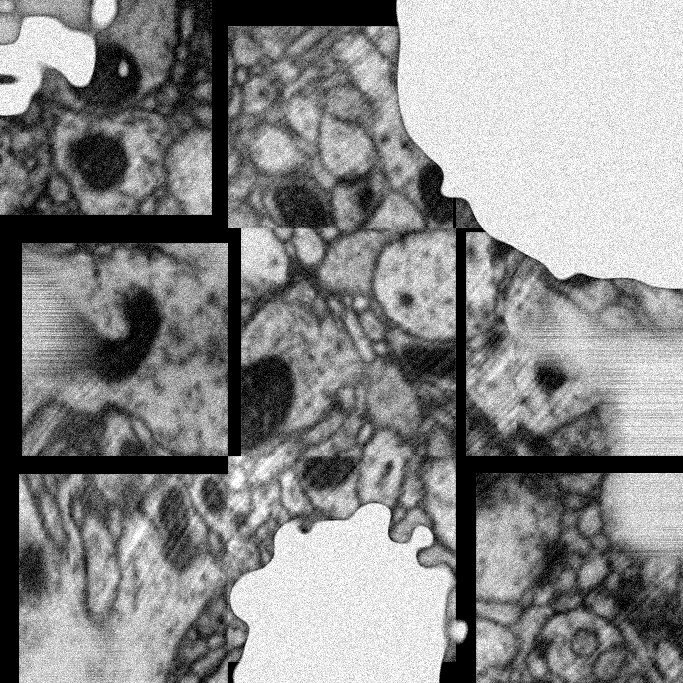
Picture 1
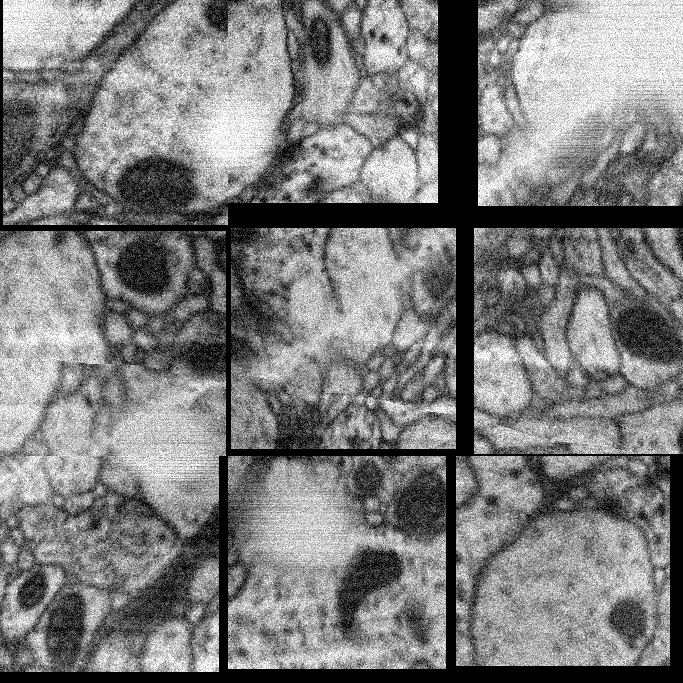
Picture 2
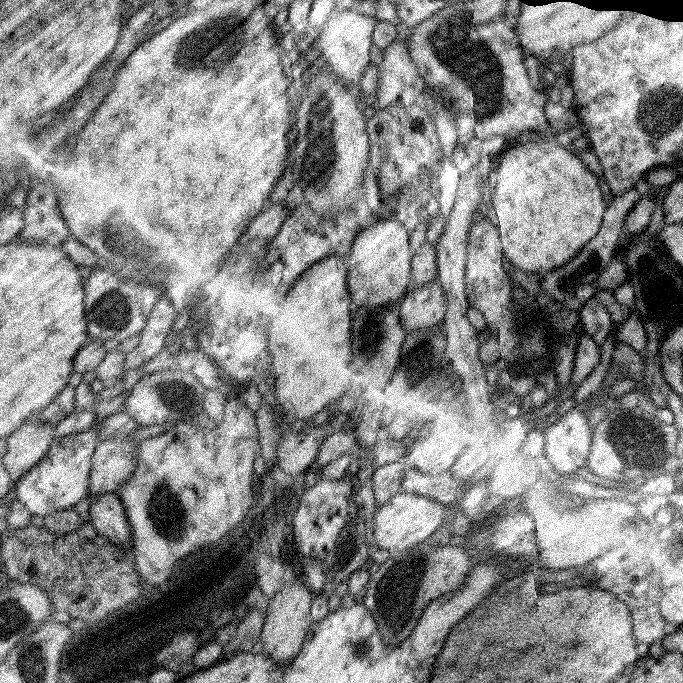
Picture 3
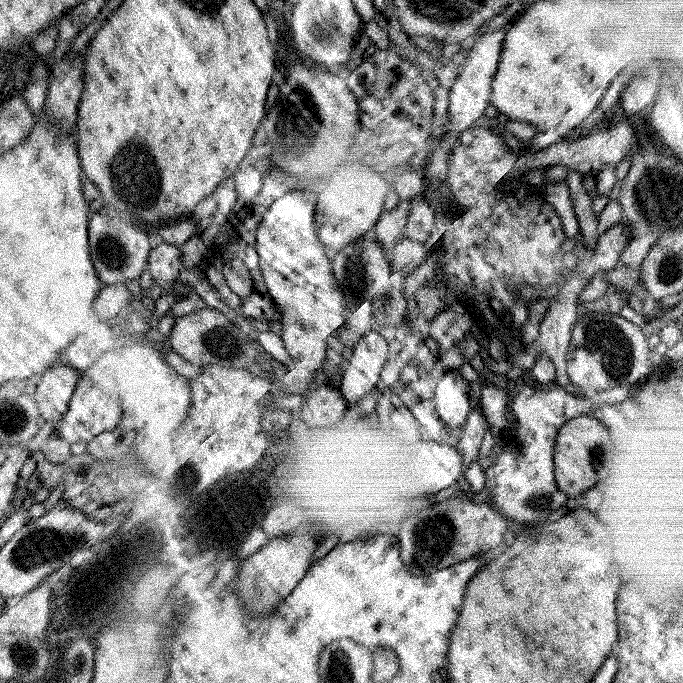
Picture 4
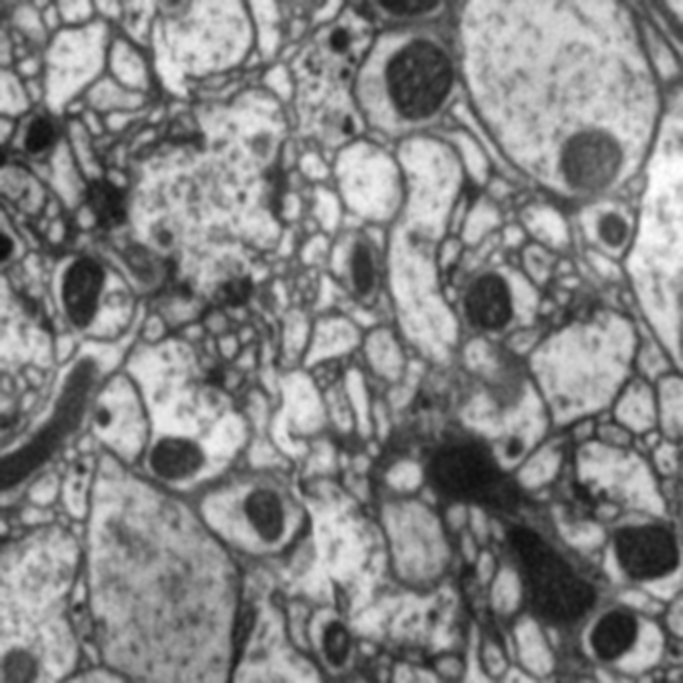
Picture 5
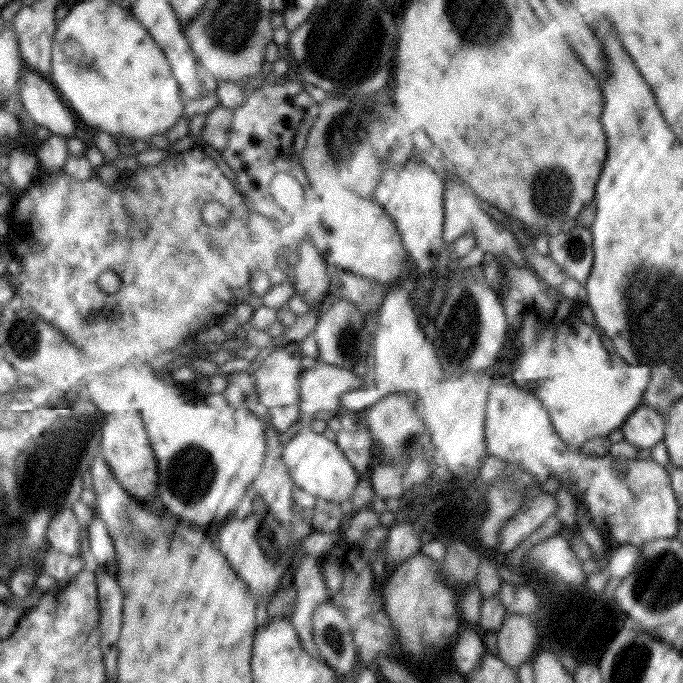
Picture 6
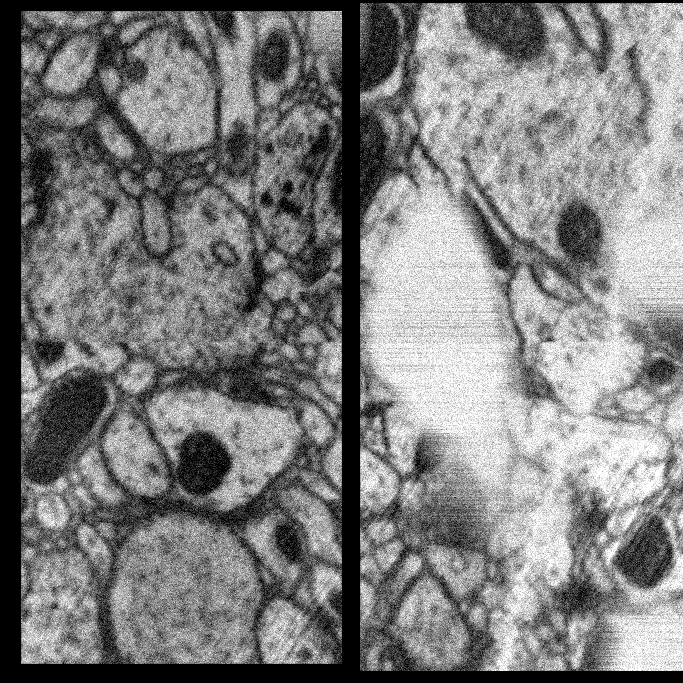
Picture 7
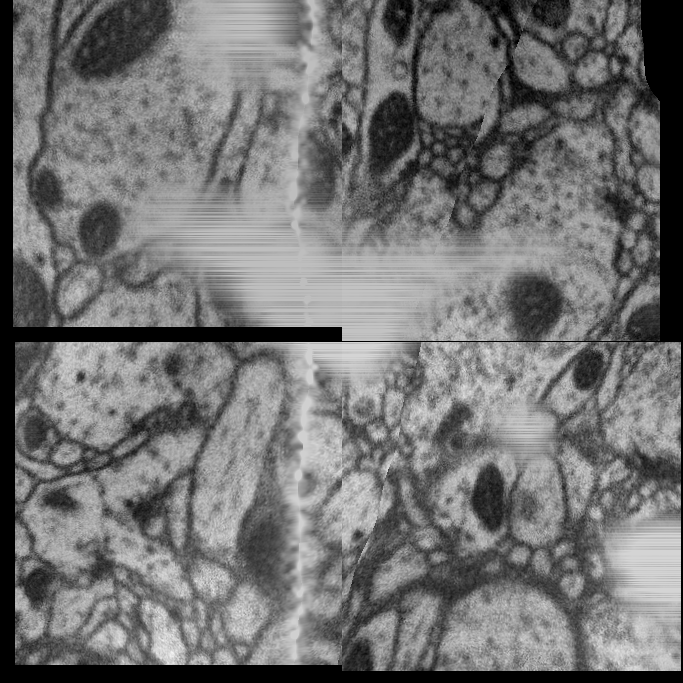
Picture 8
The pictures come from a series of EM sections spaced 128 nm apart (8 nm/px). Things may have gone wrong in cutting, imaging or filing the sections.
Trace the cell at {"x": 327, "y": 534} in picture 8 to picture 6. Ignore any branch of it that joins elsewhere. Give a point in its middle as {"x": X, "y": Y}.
{"x": 316, "y": 465}

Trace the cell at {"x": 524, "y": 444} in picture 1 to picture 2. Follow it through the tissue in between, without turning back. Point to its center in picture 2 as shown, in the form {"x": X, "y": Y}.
{"x": 205, "y": 582}

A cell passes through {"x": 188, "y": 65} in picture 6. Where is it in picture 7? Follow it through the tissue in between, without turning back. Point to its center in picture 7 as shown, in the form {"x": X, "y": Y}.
{"x": 193, "y": 21}

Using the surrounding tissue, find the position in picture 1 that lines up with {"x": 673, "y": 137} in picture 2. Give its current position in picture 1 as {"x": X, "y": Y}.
{"x": 299, "y": 321}

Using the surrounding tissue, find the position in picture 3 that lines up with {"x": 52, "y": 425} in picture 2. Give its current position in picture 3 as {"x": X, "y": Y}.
{"x": 19, "y": 432}

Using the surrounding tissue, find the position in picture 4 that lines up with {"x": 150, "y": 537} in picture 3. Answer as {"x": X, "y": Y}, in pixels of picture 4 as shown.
{"x": 162, "y": 487}

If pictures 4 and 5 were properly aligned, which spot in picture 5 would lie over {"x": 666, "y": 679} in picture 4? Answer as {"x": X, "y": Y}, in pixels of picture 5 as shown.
{"x": 18, "y": 628}

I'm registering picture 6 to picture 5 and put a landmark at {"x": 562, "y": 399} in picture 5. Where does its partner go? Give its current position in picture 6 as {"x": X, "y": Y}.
{"x": 570, "y": 426}

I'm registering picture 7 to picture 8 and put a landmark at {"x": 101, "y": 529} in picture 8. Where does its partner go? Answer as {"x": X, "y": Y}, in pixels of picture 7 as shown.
{"x": 593, "y": 487}

